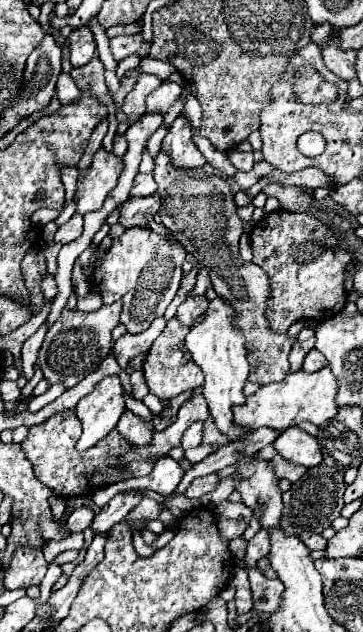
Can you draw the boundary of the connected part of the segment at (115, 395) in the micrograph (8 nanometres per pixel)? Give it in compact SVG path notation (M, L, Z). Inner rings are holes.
M117 375L101 379L97 387L77 403L77 417L83 429L113 429L123 411L125 399Z

